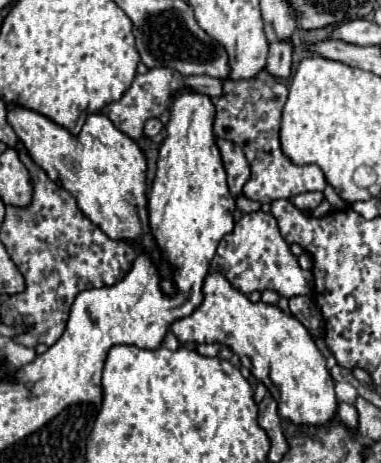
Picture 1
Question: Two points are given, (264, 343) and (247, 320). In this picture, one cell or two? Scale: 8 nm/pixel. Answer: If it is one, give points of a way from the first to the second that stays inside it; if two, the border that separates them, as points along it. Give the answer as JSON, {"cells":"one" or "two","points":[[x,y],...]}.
{"cells":"one","points":[[245,329]]}

